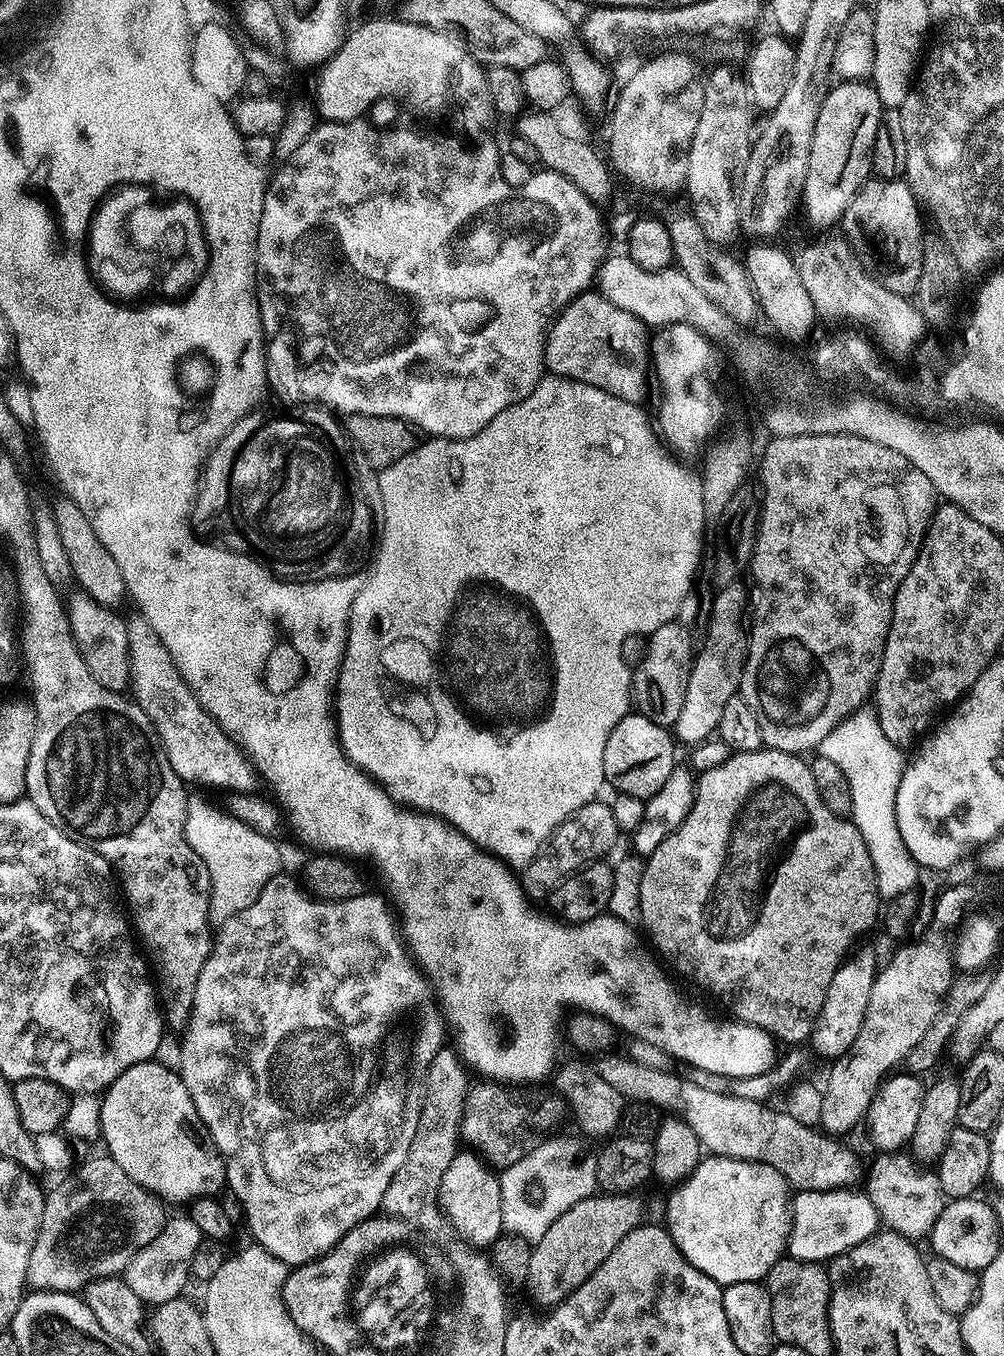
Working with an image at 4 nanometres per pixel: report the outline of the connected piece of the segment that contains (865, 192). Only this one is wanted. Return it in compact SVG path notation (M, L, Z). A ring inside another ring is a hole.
M869 178L854 194L842 217L843 235L862 257L869 272L886 290L911 297L922 278L922 246L926 229L920 225L918 197L903 179Z

